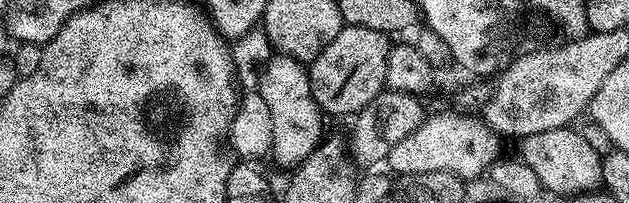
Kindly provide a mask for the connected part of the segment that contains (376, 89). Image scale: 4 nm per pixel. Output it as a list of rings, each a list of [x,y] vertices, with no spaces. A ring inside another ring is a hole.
[[[344,25],[343,30],[337,32],[333,44],[329,44],[329,48],[325,48],[325,52],[321,52],[321,56],[317,56],[317,60],[310,63],[309,66],[313,100],[319,105],[319,109],[323,111],[324,115],[348,114],[348,116],[354,116],[360,110],[364,110],[375,97],[383,93],[387,86],[387,61],[392,45],[392,39],[388,35],[381,31],[374,31],[372,28]]]

